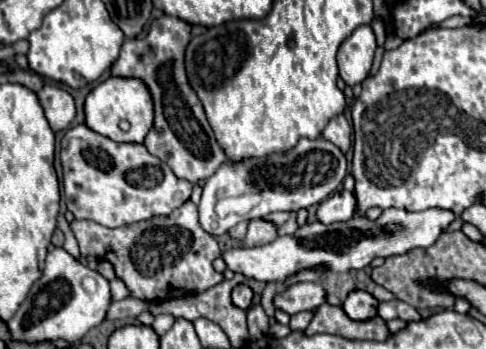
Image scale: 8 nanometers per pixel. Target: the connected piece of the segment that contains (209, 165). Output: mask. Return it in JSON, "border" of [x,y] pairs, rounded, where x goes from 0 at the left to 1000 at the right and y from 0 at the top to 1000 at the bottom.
{"border":[[[331,46],[290,115],[257,115],[245,172],[233,183],[233,218],[290,223],[319,287],[319,355],[298,390],[302,430],[335,458],[364,510],[405,527],[438,504],[467,458],[451,424],[442,384],[422,338],[422,315],[381,218],[381,132],[393,115],[393,74],[356,46]]]}

